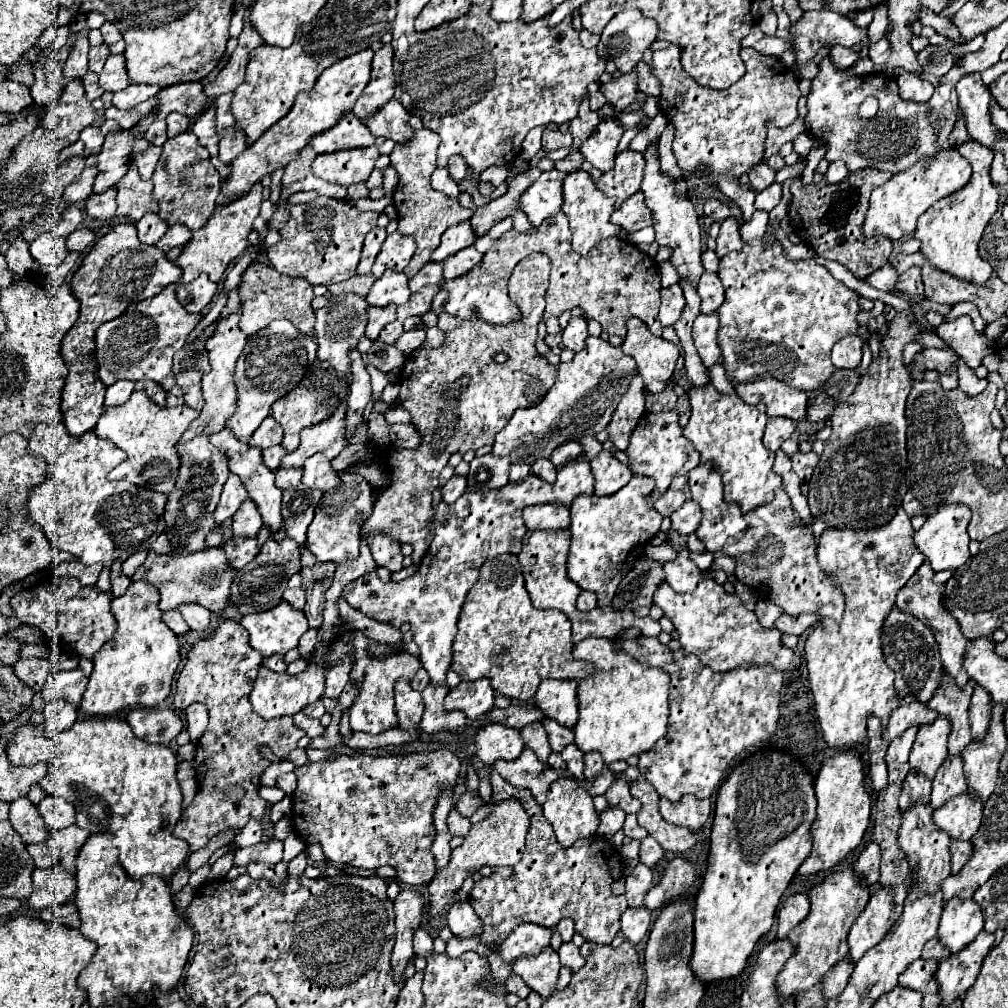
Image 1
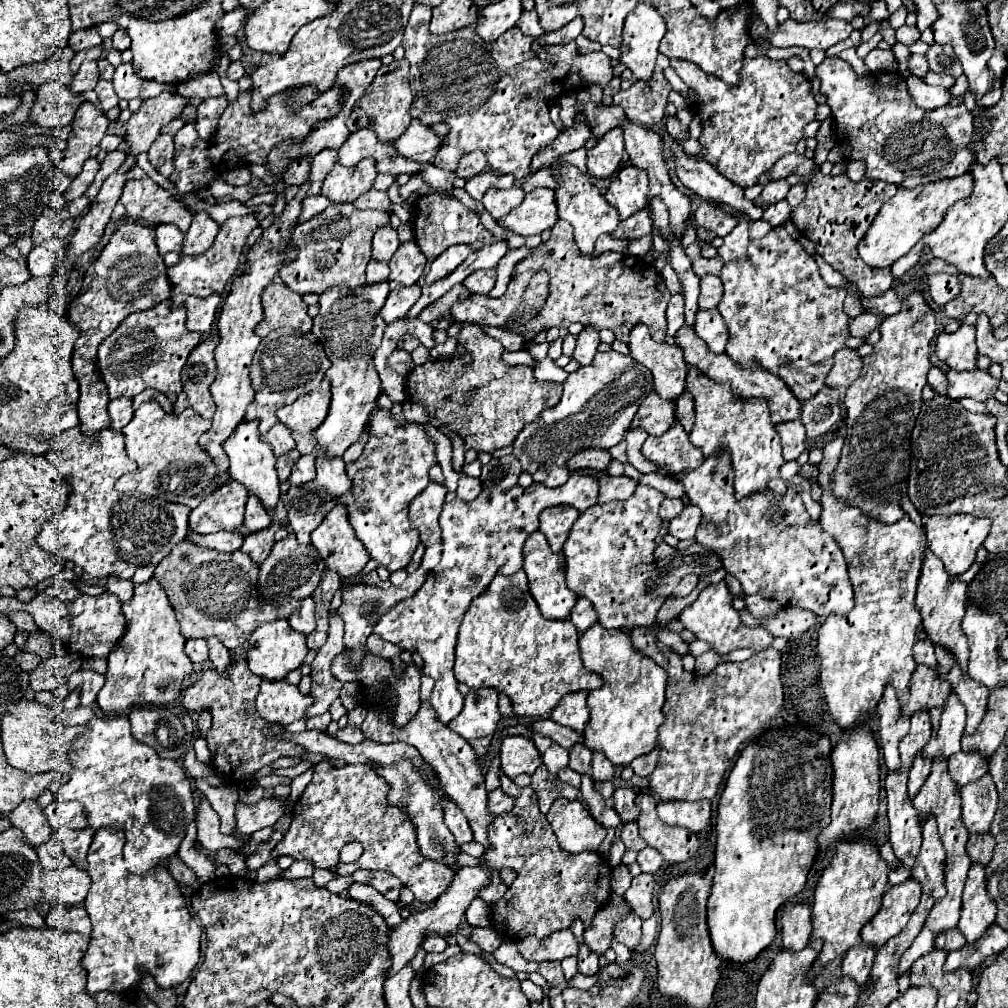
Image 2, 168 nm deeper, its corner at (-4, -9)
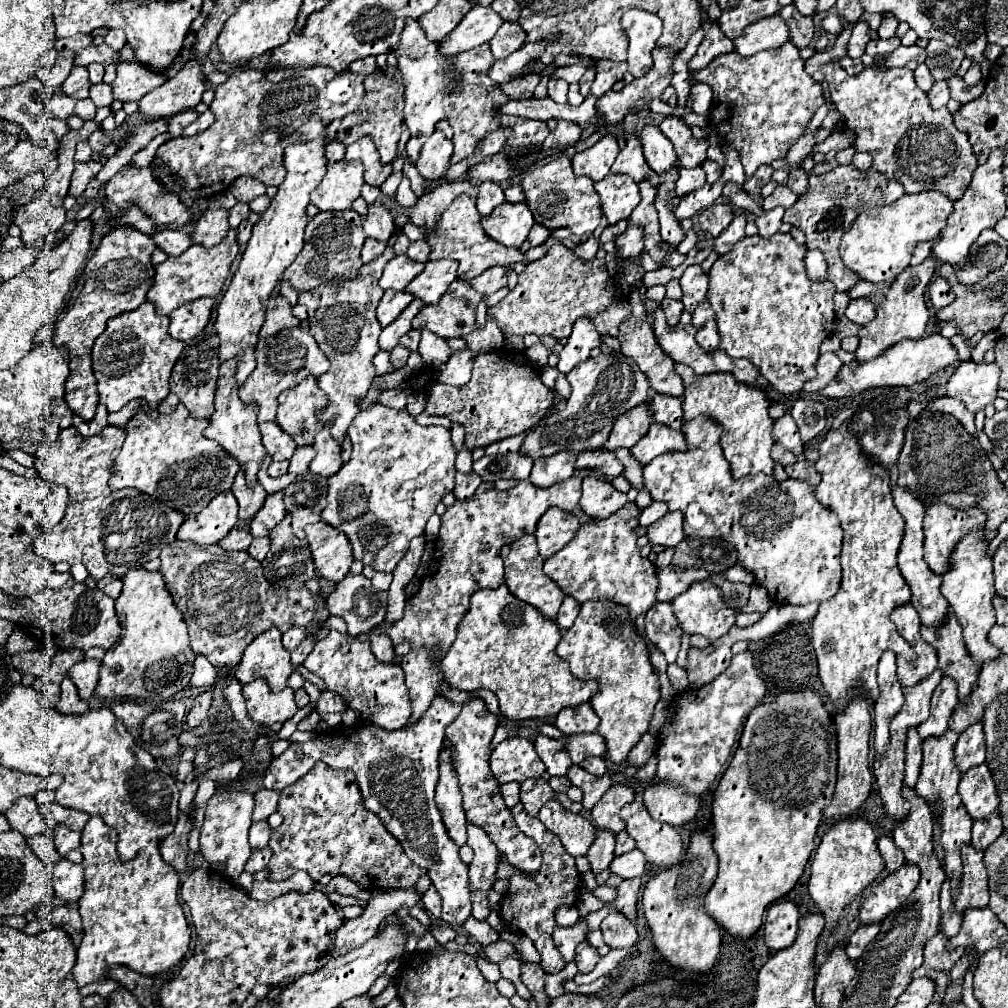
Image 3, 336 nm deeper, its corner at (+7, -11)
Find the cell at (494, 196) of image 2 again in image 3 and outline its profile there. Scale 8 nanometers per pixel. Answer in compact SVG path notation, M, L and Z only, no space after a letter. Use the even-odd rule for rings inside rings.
M483 182L479 186L479 194L477 194L477 210L481 216L489 216L493 212L495 206L503 204L505 196L503 196L503 188L495 182Z

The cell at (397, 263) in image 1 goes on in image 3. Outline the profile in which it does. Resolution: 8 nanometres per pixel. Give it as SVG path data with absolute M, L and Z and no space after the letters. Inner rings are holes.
M405 254L401 256L393 256L393 260L387 262L385 270L383 270L383 276L379 280L379 286L383 290L405 290L405 286L417 276L421 274L425 268L425 264L421 262L415 262L411 258L407 258Z

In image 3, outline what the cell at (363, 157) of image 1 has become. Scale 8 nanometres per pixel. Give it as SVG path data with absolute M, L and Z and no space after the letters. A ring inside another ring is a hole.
M329 162L325 178L311 194L311 202L319 210L347 210L361 194L363 184L361 162Z

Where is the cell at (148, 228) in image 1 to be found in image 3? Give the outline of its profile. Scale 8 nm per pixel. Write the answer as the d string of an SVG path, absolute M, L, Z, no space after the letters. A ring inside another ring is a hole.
M167 228L167 230L159 230L155 236L155 244L169 256L179 256L181 252L185 252L191 244L189 244L189 230L175 230L175 228Z

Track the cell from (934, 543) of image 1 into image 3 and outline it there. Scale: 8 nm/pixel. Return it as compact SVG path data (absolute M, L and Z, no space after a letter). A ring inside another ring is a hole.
M943 504L927 508L923 530L925 530L925 562L937 574L951 570L951 554L957 544L971 532L985 528L983 510L957 512Z

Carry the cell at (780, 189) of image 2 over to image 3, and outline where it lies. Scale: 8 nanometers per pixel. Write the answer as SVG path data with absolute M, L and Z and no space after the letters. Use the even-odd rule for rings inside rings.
M777 186L771 196L763 198L761 206L763 206L763 210L773 210L773 208L777 208L777 206L791 208L795 200L797 200L797 194L793 194L787 186Z

